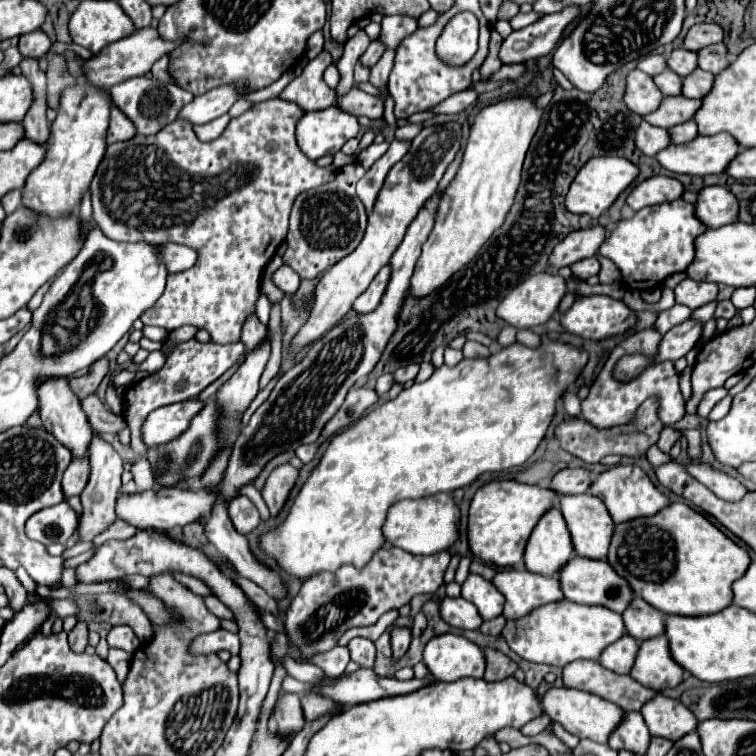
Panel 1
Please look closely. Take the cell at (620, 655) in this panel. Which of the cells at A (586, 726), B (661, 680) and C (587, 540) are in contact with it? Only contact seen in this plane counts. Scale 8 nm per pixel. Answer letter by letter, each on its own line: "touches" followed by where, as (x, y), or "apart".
A: apart
B: touches (634, 658)
C: apart

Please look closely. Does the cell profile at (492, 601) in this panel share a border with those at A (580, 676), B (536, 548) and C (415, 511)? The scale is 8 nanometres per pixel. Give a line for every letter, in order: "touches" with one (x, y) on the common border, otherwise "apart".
A: apart
B: apart
C: apart

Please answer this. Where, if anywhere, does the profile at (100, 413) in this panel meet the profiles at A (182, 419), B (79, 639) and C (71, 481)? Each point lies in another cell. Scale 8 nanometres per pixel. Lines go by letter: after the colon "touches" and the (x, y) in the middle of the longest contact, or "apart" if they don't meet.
A: apart
B: apart
C: apart

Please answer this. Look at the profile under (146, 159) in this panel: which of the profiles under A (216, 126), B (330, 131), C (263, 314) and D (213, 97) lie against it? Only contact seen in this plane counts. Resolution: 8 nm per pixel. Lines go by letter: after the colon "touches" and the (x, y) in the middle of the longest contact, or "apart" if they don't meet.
A: touches (210, 140)
B: touches (296, 140)
C: touches (256, 301)
D: touches (187, 120)

